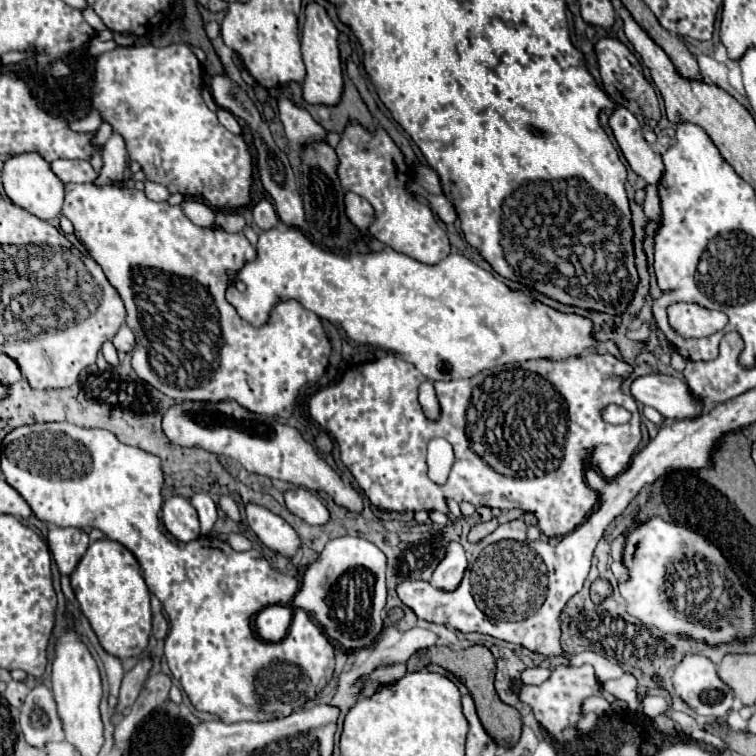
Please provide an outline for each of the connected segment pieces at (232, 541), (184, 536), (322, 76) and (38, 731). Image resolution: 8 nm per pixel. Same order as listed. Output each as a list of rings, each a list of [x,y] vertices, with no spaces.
[[[231,533],[227,543],[231,545],[231,549],[235,551],[249,551],[251,549],[251,541],[243,535],[243,533]]]
[[[171,497],[163,503],[161,521],[177,541],[189,543],[199,537],[199,519],[195,507],[183,497]]]
[[[309,5],[305,11],[305,27],[301,35],[301,53],[307,67],[307,77],[303,83],[303,99],[313,105],[327,105],[335,107],[343,95],[343,71],[341,71],[341,57],[339,57],[339,43],[337,43],[337,29],[327,17],[321,5]]]
[[[37,685],[27,695],[21,707],[21,729],[29,745],[43,749],[47,743],[63,741],[61,721],[57,717],[57,707],[53,693],[47,685]]]

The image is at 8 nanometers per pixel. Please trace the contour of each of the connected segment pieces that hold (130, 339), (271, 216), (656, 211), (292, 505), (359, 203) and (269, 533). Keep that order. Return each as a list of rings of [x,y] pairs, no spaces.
[[[123,325],[117,331],[117,335],[113,337],[113,345],[117,347],[117,351],[125,351],[125,353],[129,353],[129,351],[135,349],[135,335],[131,333],[131,329],[127,325]]]
[[[263,199],[263,201],[259,201],[259,203],[253,205],[253,219],[255,219],[255,223],[259,225],[261,231],[275,229],[277,223],[279,223],[277,213],[275,213],[273,205],[267,199]]]
[[[653,185],[645,187],[645,201],[643,201],[643,211],[651,221],[661,219],[661,201],[657,195],[657,189]]]
[[[303,487],[287,489],[285,505],[293,515],[307,521],[309,525],[325,525],[329,521],[329,511],[321,503],[321,499]]]
[[[355,193],[345,195],[345,207],[347,207],[347,217],[359,229],[367,229],[375,221],[375,209],[371,209],[371,203]]]
[[[247,505],[247,525],[261,539],[263,545],[283,555],[285,559],[293,559],[297,549],[301,547],[295,529],[285,519],[281,519],[279,515],[271,513],[261,505]]]

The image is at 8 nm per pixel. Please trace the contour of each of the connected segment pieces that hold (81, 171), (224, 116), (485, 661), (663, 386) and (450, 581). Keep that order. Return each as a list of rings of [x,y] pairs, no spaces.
[[[55,159],[51,169],[63,183],[91,183],[98,173],[83,159]]]
[[[219,107],[219,109],[217,109],[217,117],[219,117],[221,125],[225,125],[231,133],[241,133],[241,127],[239,127],[239,123],[237,123],[237,119],[233,117],[233,113],[231,113],[231,111],[227,111],[227,109]]]
[[[433,645],[431,649],[427,649],[427,653],[423,655],[425,663],[437,663],[443,669],[451,671],[459,681],[465,683],[465,687],[469,689],[475,707],[477,707],[477,715],[485,727],[485,731],[501,745],[501,747],[513,747],[519,737],[521,737],[521,715],[515,707],[505,705],[503,701],[499,701],[499,695],[495,693],[493,687],[493,677],[495,677],[495,657],[493,653],[483,647],[483,645],[473,645],[467,649],[451,649],[451,647],[443,647],[443,645]]]
[[[643,375],[631,383],[631,393],[639,403],[655,407],[667,419],[699,417],[699,413],[705,413],[705,405],[699,405],[699,397],[687,389],[687,383],[671,375]]]
[[[451,543],[447,549],[445,559],[437,565],[431,585],[441,591],[451,591],[459,587],[459,581],[463,579],[463,573],[467,569],[467,557],[459,543]]]

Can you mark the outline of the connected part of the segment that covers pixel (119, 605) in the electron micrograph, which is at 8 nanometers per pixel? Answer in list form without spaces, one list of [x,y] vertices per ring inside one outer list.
[[[111,539],[89,543],[77,569],[71,573],[71,587],[83,615],[89,619],[101,647],[109,655],[127,659],[145,653],[151,635],[149,589],[129,549]]]

